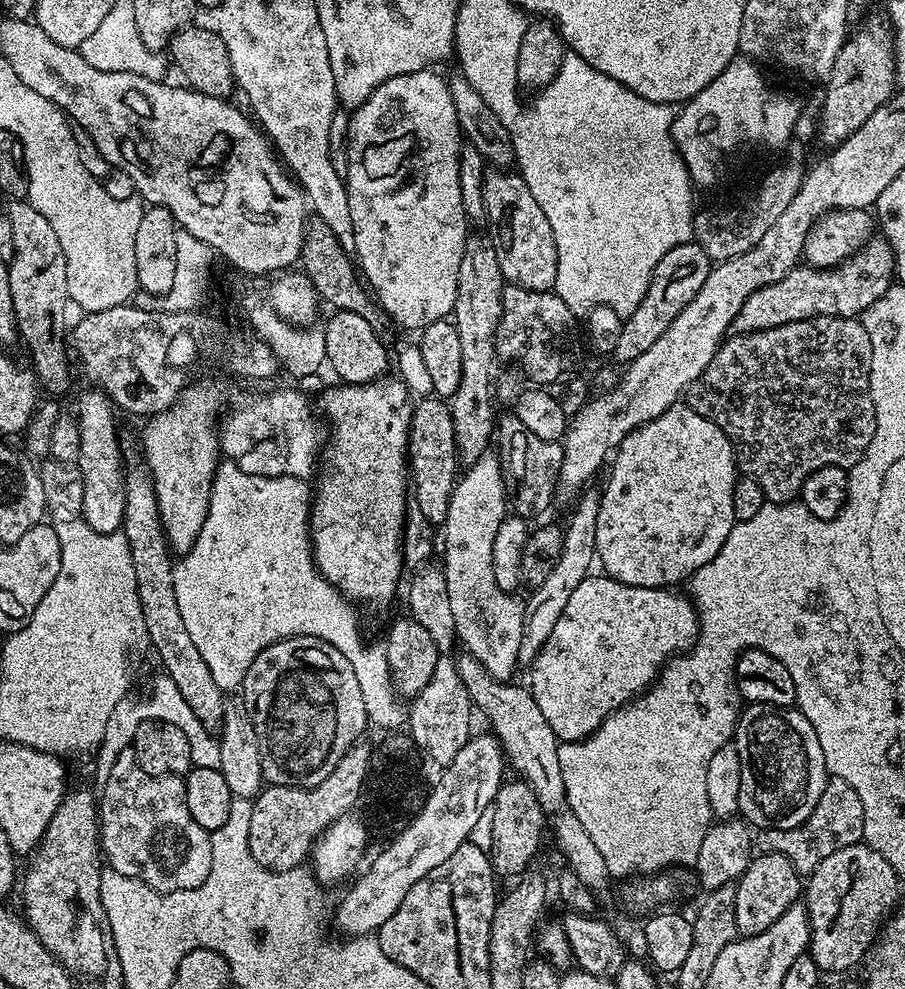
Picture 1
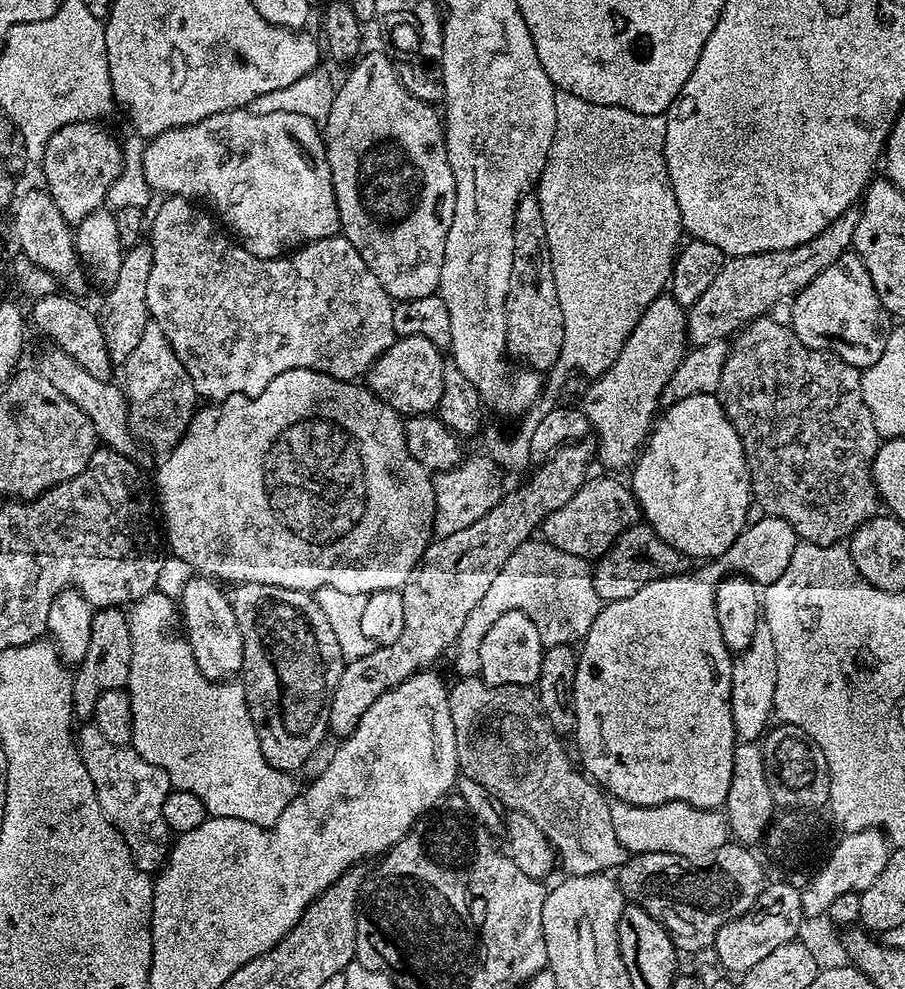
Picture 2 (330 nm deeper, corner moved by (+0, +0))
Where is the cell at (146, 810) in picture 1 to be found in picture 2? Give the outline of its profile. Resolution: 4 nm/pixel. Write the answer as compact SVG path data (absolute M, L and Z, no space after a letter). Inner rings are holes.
M95 723L85 724L88 725L78 732L78 747L82 762L86 766L86 774L90 774L90 782L94 782L98 806L102 806L102 814L106 814L118 834L122 834L138 870L149 874L159 873L168 859L170 845L174 840L173 833L166 826L166 818L162 818L162 802L166 802L170 791L168 776L162 768L146 762L146 758L139 756L132 747L114 746L114 742L109 742L102 735L102 730L96 728Z

